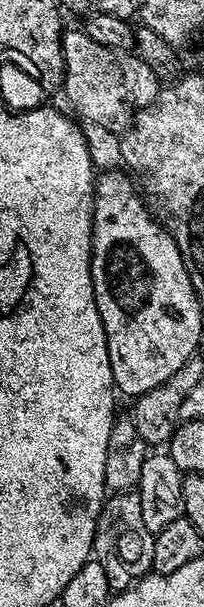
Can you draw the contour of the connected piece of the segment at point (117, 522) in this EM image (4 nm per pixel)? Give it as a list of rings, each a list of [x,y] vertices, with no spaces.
[[[136,490],[119,491],[110,494],[105,502],[101,504],[101,512],[97,518],[97,528],[93,538],[93,555],[103,565],[107,573],[107,581],[110,590],[121,591],[126,585],[132,585],[138,579],[145,578],[153,571],[153,540],[154,532],[147,529],[147,524],[143,522],[143,505],[139,501]]]

